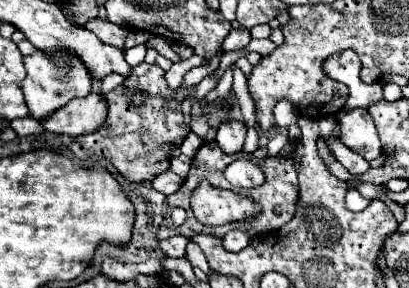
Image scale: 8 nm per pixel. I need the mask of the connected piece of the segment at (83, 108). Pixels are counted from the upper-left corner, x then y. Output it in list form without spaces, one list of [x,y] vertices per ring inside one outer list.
[[[91,93],[83,99],[69,101],[65,107],[51,113],[41,121],[45,131],[65,133],[71,137],[93,133],[103,125],[103,117],[107,115],[107,101],[103,101],[101,93]]]

